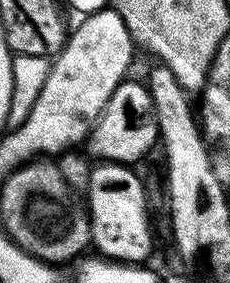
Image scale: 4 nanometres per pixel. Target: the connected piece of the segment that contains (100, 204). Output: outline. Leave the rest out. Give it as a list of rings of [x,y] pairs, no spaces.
[[[98,162],[91,167],[90,183],[84,193],[84,203],[90,218],[89,243],[94,243],[93,251],[97,255],[117,260],[119,264],[145,265],[154,252],[154,234],[150,230],[150,208],[146,205],[146,188],[135,169],[128,164]]]

